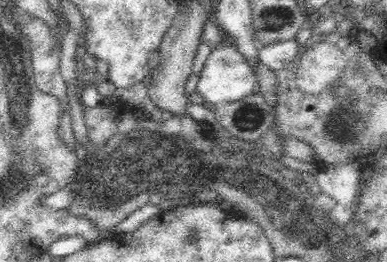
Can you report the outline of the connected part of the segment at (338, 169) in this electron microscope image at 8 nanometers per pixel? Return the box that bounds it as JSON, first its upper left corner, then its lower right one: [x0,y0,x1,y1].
[315,164,363,228]

